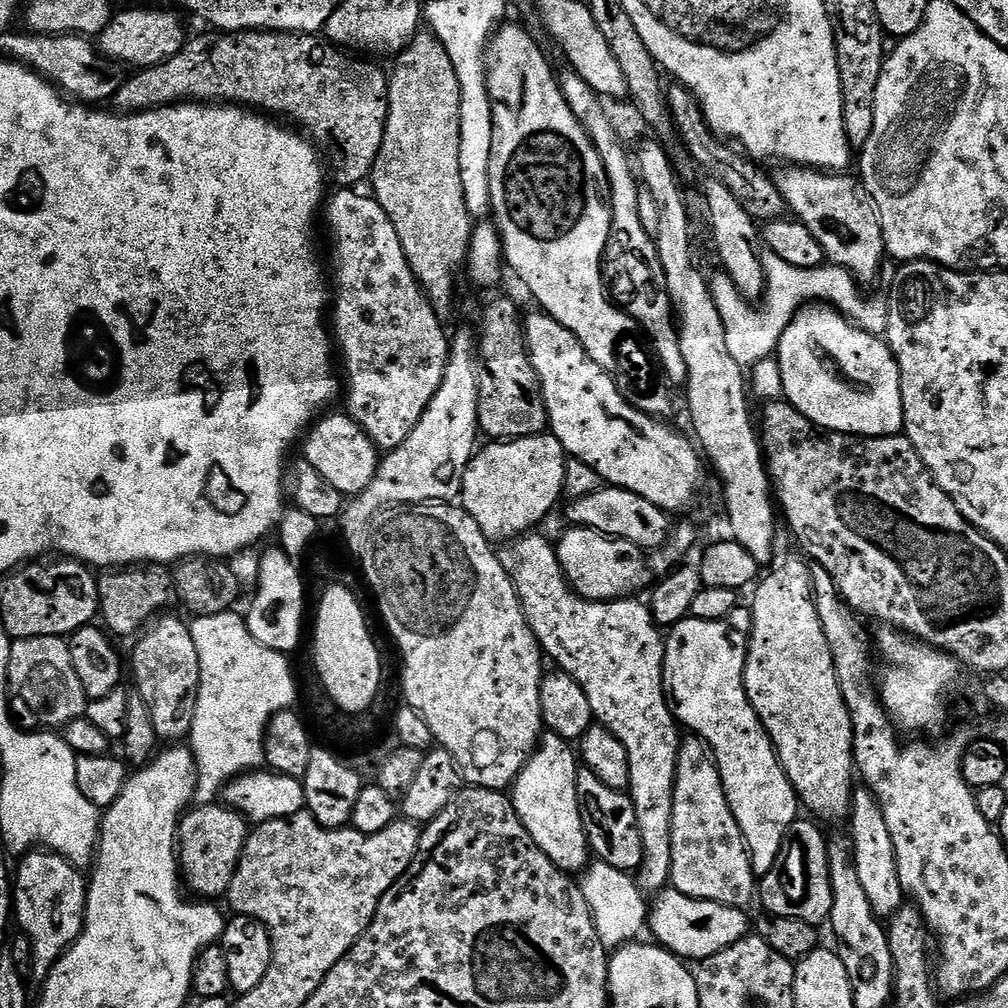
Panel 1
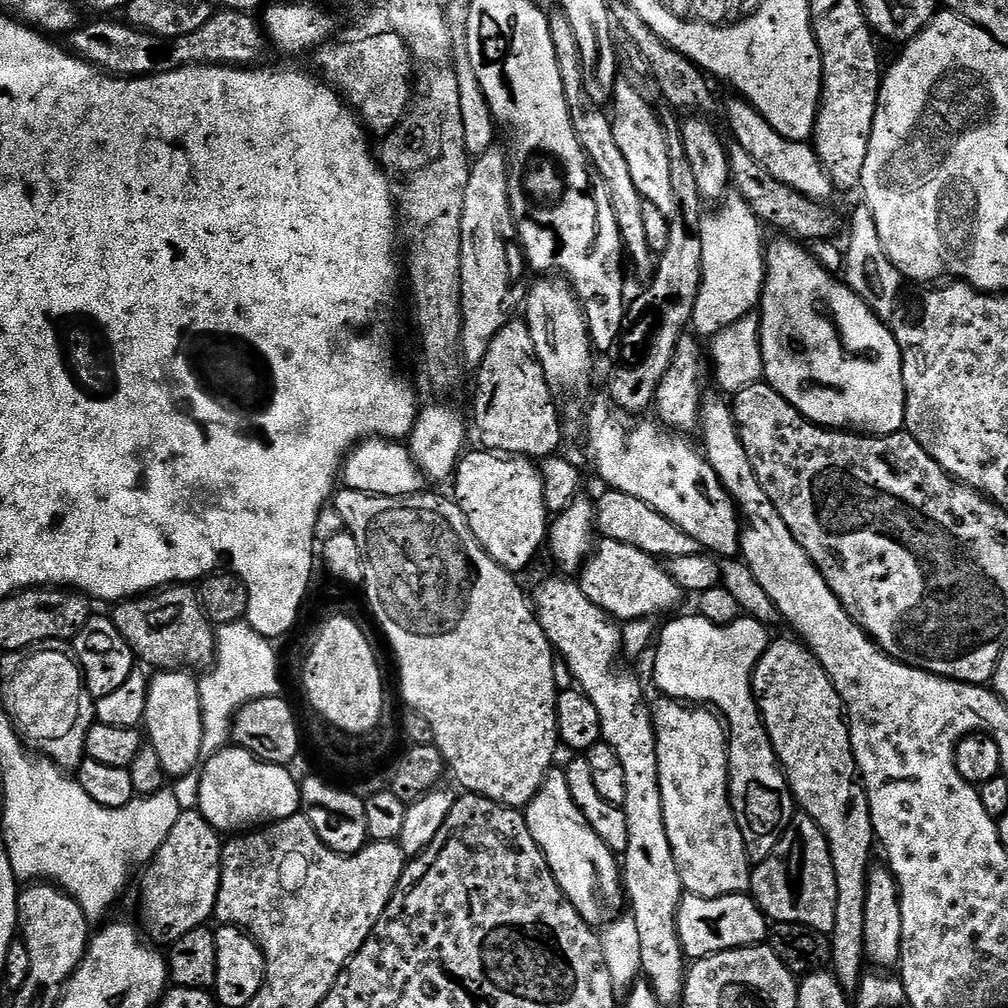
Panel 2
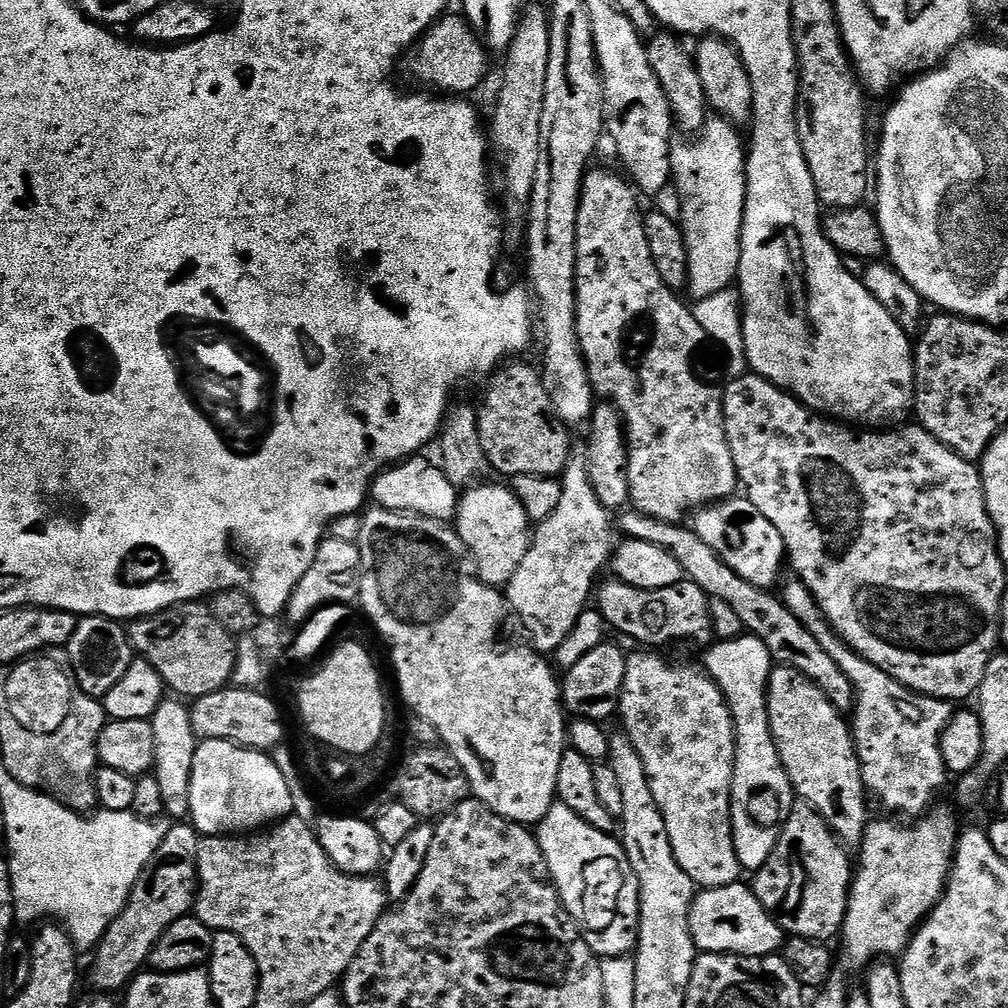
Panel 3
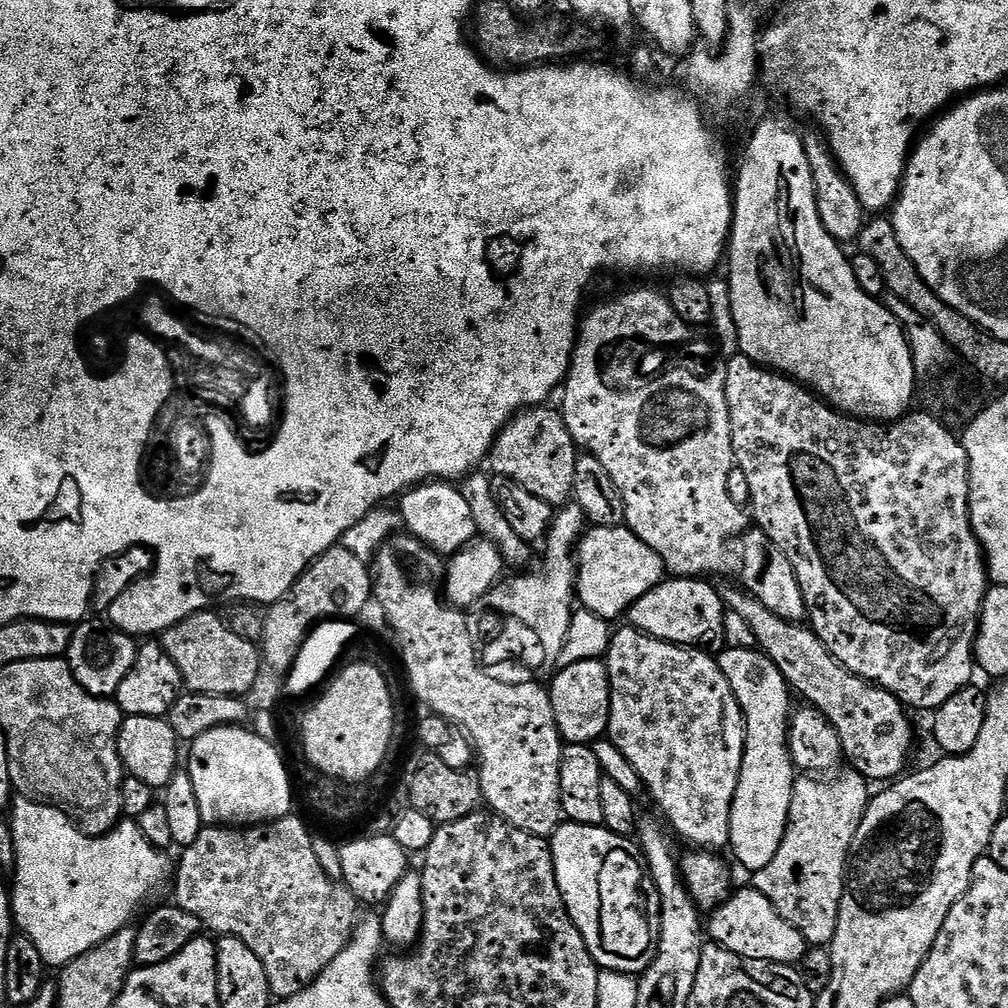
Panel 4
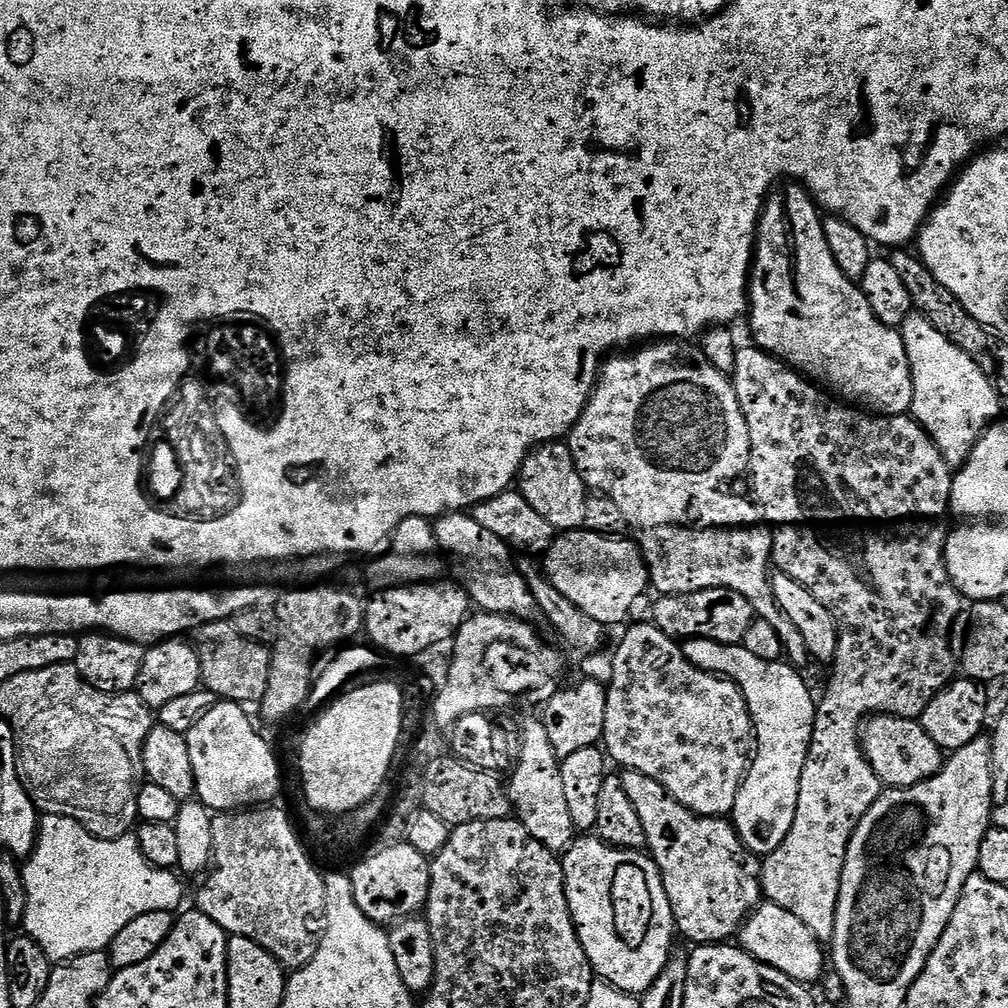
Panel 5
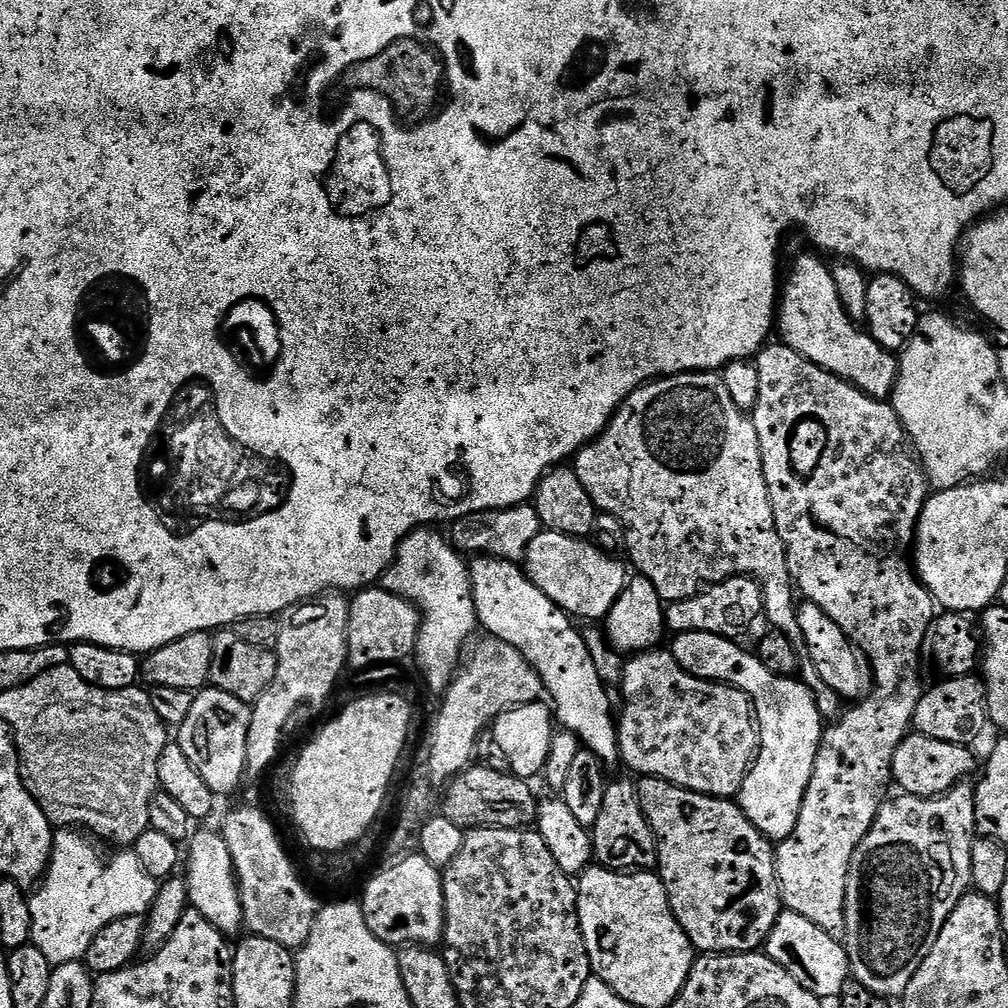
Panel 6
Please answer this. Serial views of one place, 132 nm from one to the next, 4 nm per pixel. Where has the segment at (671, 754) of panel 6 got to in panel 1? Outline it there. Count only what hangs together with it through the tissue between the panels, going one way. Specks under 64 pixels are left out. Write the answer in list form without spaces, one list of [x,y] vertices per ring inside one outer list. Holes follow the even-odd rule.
[[[689,735],[681,739],[676,786],[674,788],[674,814],[670,834],[670,862],[672,863],[671,887],[690,898],[706,902],[718,902],[726,906],[747,909],[751,900],[758,896],[758,877],[752,869],[752,859],[742,830],[730,810],[726,790],[722,786],[716,759],[712,757],[707,744],[699,736]]]

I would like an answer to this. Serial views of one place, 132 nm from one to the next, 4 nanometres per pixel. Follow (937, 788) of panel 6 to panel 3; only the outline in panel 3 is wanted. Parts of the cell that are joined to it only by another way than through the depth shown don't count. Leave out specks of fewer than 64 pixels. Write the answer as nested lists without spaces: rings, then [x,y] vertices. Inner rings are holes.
[[[635,510],[625,511],[620,518],[618,528],[625,532],[623,535],[627,539],[654,542],[654,546],[662,546],[662,550],[678,558],[678,566],[682,566],[685,577],[695,582],[709,598],[722,598],[722,602],[730,602],[738,618],[742,618],[745,629],[766,645],[777,665],[797,668],[802,675],[813,680],[840,713],[853,711],[853,688],[846,674],[818,644],[818,638],[814,638],[814,634],[810,634],[810,630],[806,630],[806,626],[802,626],[802,622],[790,614],[779,595],[746,582],[746,578],[738,578],[738,574],[734,574],[734,570],[722,562],[720,555],[710,550],[710,546],[706,546],[706,542],[683,523],[668,524],[665,520],[655,520]]]

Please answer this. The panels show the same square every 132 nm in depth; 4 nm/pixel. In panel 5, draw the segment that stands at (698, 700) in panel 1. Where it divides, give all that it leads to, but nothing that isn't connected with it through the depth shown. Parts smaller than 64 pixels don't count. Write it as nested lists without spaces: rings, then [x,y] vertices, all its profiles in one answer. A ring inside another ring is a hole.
[[[694,638],[683,641],[682,647],[684,656],[695,668],[714,672],[717,676],[732,681],[739,686],[740,693],[744,696],[752,719],[754,755],[744,774],[744,781],[740,784],[738,798],[734,798],[730,820],[740,836],[740,841],[746,845],[749,852],[758,858],[769,856],[771,852],[778,850],[778,846],[782,846],[786,834],[790,834],[790,826],[794,826],[794,814],[798,810],[798,786],[802,782],[802,766],[806,766],[808,761],[817,701],[814,696],[812,700],[812,692],[808,689],[807,682],[796,673],[799,671],[793,665],[780,660],[758,658],[750,654],[750,650],[746,650],[743,644],[719,644],[706,638]]]

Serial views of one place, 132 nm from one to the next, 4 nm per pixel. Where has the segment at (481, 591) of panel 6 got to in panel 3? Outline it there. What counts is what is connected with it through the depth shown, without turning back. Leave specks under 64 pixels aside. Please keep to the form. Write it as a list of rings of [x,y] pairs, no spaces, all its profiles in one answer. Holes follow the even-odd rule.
[[[417,454],[391,468],[385,468],[372,482],[371,499],[382,508],[417,512],[435,520],[451,521],[458,511],[457,485],[450,482],[439,463],[431,464],[424,458]]]

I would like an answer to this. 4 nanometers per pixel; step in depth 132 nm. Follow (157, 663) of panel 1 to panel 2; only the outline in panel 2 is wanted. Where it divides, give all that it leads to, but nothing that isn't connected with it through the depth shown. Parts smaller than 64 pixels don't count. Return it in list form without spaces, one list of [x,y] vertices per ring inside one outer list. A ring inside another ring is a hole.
[[[188,670],[157,671],[148,682],[146,714],[142,728],[146,733],[147,743],[158,753],[165,777],[193,775],[202,760],[202,702],[199,679]]]

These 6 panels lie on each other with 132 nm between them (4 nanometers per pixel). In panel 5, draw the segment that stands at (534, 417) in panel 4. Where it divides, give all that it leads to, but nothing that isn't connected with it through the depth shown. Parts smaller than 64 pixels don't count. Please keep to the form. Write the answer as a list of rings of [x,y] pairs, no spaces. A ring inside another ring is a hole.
[[[553,442],[533,448],[520,467],[518,491],[524,495],[526,502],[554,526],[557,533],[574,532],[584,528],[586,522],[586,502],[590,489],[585,484],[578,466],[574,466],[574,458],[570,454],[567,443]]]

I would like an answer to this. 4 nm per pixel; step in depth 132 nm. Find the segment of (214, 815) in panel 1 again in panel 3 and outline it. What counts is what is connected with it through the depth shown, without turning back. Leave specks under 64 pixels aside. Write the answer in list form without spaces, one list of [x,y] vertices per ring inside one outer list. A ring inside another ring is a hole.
[[[176,822],[169,827],[166,838],[154,858],[142,870],[138,882],[128,899],[128,905],[114,918],[99,944],[92,960],[92,984],[97,993],[116,992],[127,989],[129,983],[148,964],[152,948],[178,918],[189,915],[196,902],[196,889],[200,886],[198,874],[198,846],[202,837],[191,823]]]

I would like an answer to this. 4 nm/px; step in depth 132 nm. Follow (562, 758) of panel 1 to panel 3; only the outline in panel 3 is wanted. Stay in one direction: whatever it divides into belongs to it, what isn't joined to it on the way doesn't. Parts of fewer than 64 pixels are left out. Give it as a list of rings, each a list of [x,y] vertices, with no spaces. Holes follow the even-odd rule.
[[[559,802],[553,804],[546,818],[540,820],[534,835],[548,863],[548,874],[556,885],[556,893],[566,911],[583,929],[582,935],[590,950],[601,958],[635,953],[640,937],[640,883],[630,866],[630,858],[623,843],[615,835],[590,826],[582,818],[578,818],[578,814],[570,810],[570,806]]]

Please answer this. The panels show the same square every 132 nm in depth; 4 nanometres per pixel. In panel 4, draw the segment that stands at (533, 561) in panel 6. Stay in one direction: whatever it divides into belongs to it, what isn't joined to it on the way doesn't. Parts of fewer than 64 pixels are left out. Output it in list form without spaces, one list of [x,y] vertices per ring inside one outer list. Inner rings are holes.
[[[627,526],[623,528],[589,527],[578,545],[575,595],[586,611],[592,611],[609,622],[615,616],[623,617],[642,594],[650,594],[654,586],[665,579],[662,558],[642,542]]]

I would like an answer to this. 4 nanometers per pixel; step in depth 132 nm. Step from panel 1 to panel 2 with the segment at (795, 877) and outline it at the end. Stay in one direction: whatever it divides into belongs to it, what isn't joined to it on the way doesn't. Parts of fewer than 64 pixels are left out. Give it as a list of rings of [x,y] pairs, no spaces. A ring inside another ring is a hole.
[[[793,815],[778,846],[752,870],[750,895],[769,921],[801,924],[830,934],[834,930],[834,910],[838,906],[838,886],[828,849],[828,839],[810,817]]]

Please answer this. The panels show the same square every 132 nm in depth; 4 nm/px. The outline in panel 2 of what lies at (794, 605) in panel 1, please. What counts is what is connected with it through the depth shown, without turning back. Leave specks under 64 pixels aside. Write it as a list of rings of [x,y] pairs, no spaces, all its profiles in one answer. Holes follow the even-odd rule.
[[[796,638],[791,639],[773,639],[769,643],[768,649],[764,651],[762,658],[756,664],[756,669],[752,672],[752,692],[756,696],[756,705],[760,708],[760,717],[768,731],[772,748],[776,751],[776,757],[780,759],[780,767],[784,769],[784,776],[788,779],[788,786],[792,790],[793,801],[798,805],[799,811],[803,815],[810,817],[822,830],[822,834],[828,839],[828,849],[830,850],[830,858],[834,866],[834,878],[838,886],[838,906],[834,910],[834,930],[830,933],[832,942],[830,971],[835,976],[836,981],[843,986],[844,991],[852,994],[860,987],[860,982],[866,975],[866,957],[864,955],[864,939],[866,938],[866,886],[868,885],[870,865],[873,863],[873,861],[871,862],[872,846],[874,847],[870,806],[867,804],[867,794],[864,792],[864,785],[858,779],[855,756],[851,748],[851,734],[848,731],[848,721],[845,719],[844,704],[839,698],[838,690],[835,689],[835,683],[827,676],[826,670],[819,664],[819,660],[813,652],[809,652],[807,644]]]

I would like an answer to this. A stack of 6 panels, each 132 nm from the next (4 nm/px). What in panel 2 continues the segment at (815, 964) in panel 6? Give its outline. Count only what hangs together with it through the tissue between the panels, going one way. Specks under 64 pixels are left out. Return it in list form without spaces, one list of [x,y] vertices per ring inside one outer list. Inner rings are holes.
[[[685,895],[676,915],[678,938],[689,961],[701,960],[713,952],[725,952],[731,948],[760,946],[769,939],[770,921],[761,912],[751,895],[719,896],[704,900],[701,896]]]

